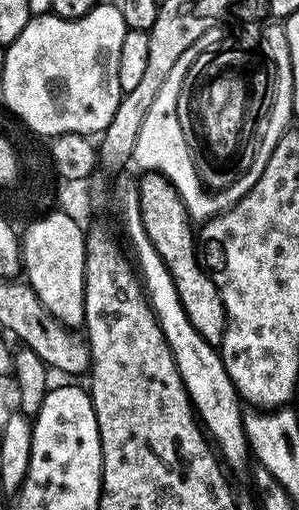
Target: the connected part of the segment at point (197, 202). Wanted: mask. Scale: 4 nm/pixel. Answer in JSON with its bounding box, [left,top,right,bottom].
[132,27,223,218]

